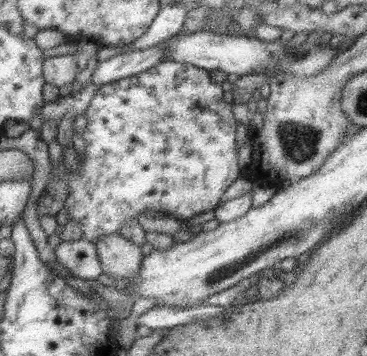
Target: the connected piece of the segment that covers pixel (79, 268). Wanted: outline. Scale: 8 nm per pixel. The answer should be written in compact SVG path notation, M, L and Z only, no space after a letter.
M82 239L62 241L53 250L56 261L66 267L73 277L96 279L102 273L93 242Z

